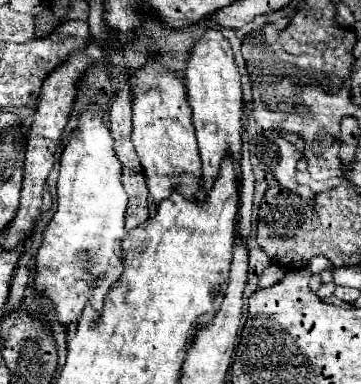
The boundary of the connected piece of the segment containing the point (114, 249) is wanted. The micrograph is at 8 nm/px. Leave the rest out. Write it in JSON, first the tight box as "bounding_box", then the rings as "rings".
{"bounding_box":[33,106,127,328],"rings":[[[97,106],[81,114],[79,128],[61,154],[57,196],[57,212],[35,258],[33,288],[49,298],[57,320],[69,328],[81,318],[87,304],[101,312],[107,292],[123,272],[121,240],[125,236],[127,194],[121,186],[121,164],[113,152],[111,132]]]}

